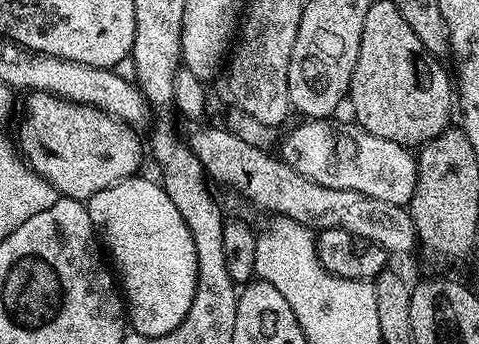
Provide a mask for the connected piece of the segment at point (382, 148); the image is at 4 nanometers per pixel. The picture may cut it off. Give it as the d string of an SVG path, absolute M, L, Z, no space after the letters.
M333 118L311 119L302 121L299 127L294 127L282 139L280 158L296 173L304 173L318 185L330 189L352 189L356 193L364 193L368 197L377 197L380 201L392 201L392 205L406 207L418 180L418 160L415 152L408 147L401 147L396 141L384 141L384 137L376 137L368 133L357 122L334 123Z

